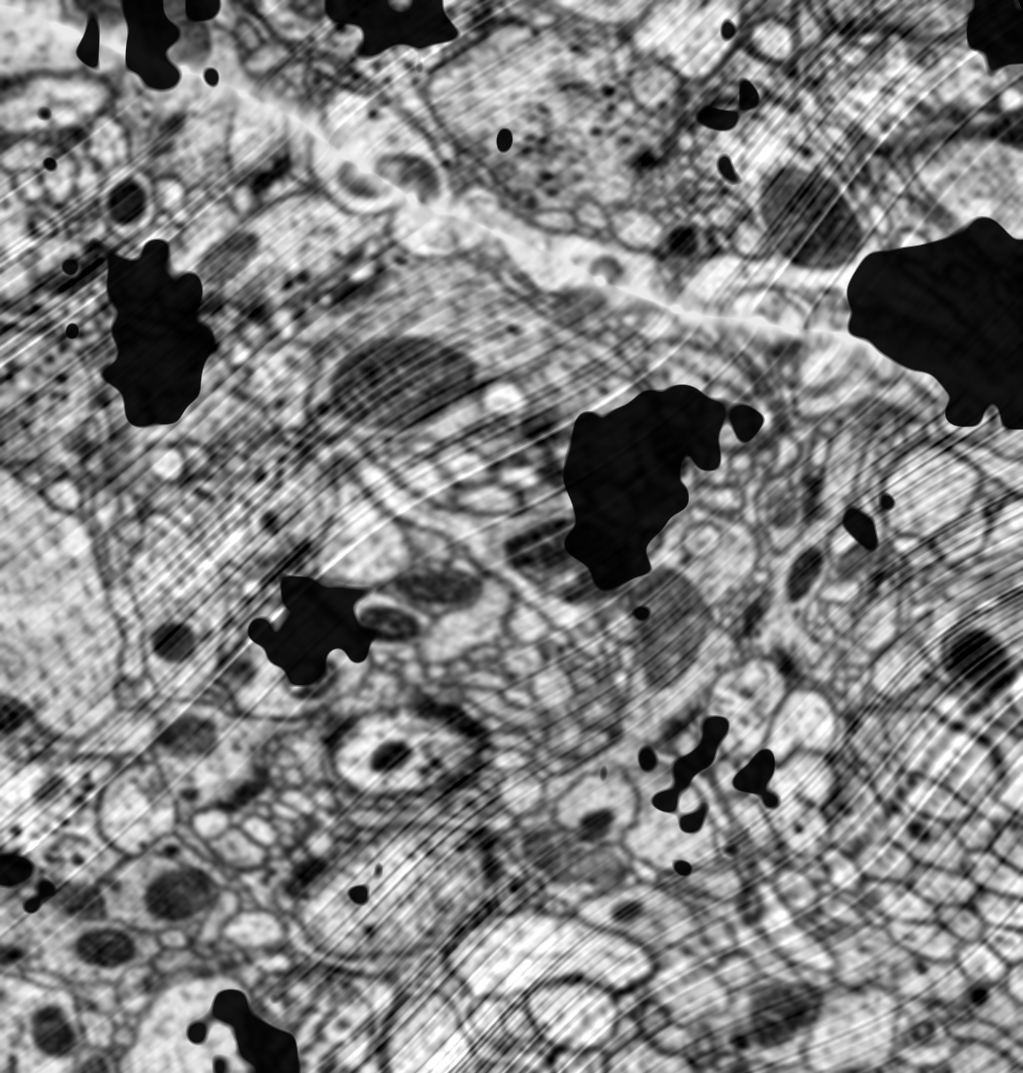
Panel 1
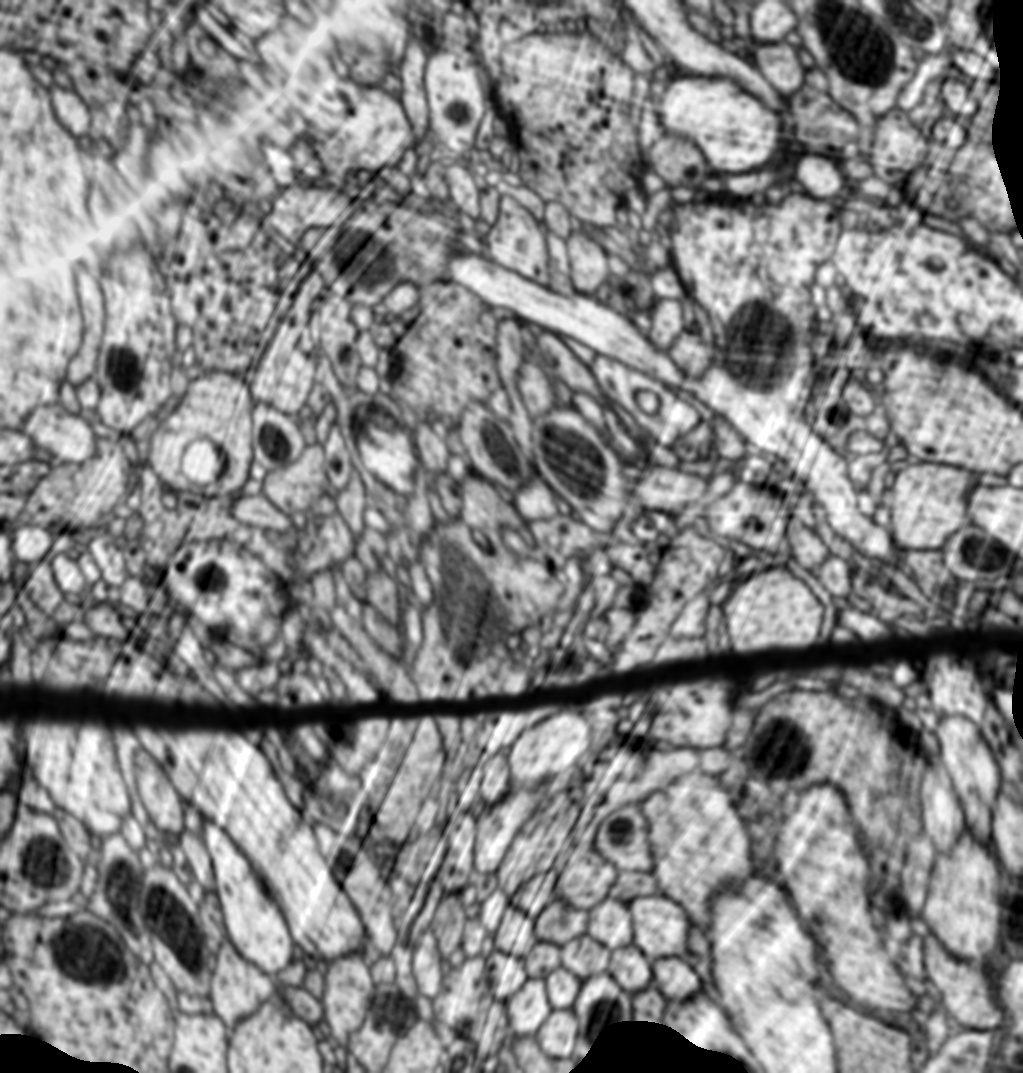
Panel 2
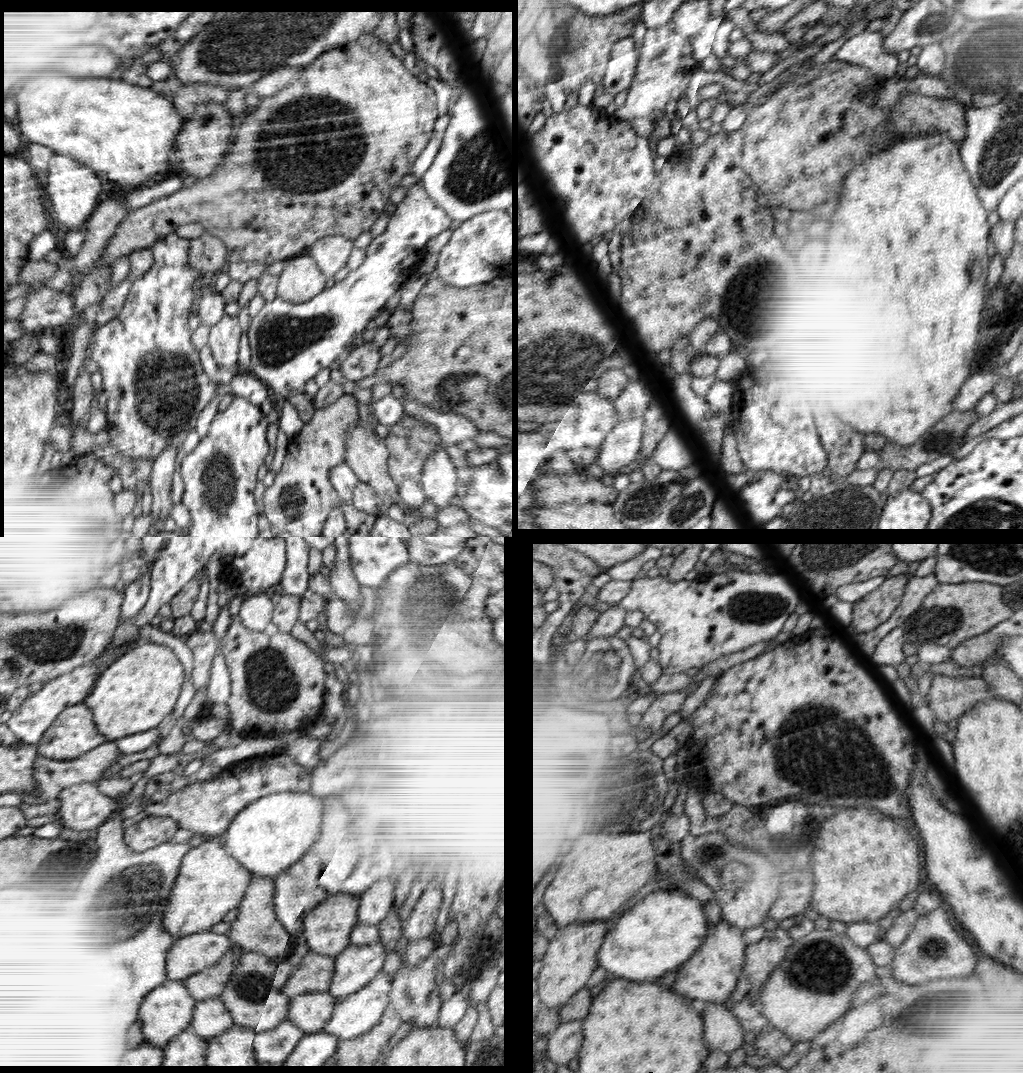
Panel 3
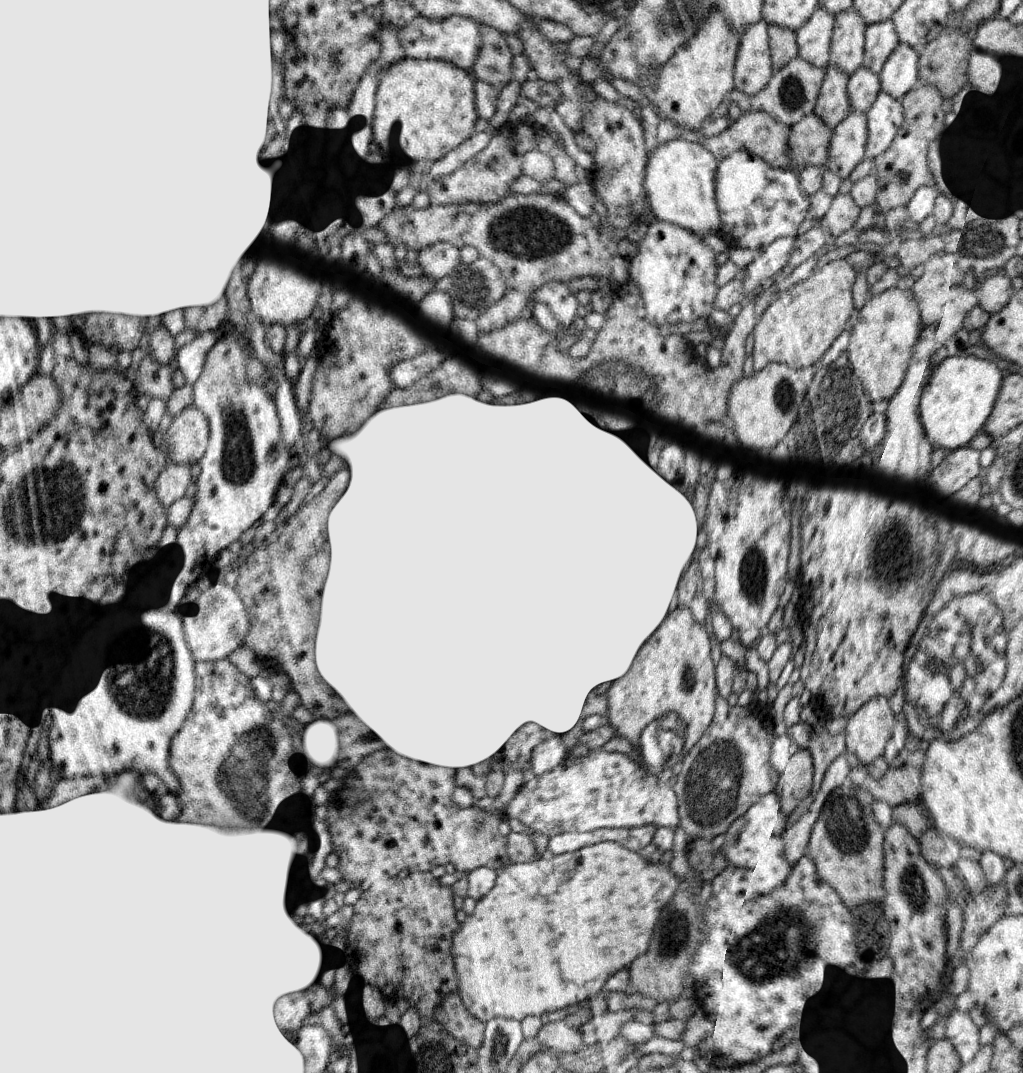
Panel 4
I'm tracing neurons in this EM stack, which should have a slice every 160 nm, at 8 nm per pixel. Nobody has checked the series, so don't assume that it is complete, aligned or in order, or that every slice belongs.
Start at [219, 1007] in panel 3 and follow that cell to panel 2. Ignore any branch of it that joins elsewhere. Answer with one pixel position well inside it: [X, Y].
[607, 921]

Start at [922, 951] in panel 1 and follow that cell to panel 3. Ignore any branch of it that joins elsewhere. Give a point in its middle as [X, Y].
[356, 1016]

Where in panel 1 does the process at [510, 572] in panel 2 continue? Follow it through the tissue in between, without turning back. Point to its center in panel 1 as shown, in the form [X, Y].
[678, 664]

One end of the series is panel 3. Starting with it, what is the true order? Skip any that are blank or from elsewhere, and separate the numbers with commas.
3, 4, 1, 2

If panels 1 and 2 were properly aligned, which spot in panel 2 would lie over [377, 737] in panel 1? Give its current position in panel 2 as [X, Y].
[214, 551]

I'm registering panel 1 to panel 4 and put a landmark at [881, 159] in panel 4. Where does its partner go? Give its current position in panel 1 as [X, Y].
[863, 926]

